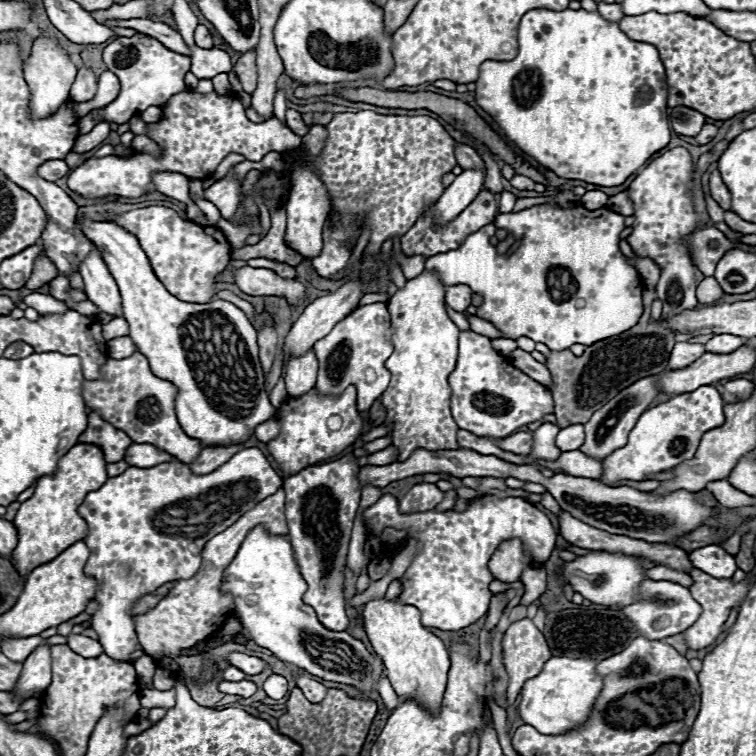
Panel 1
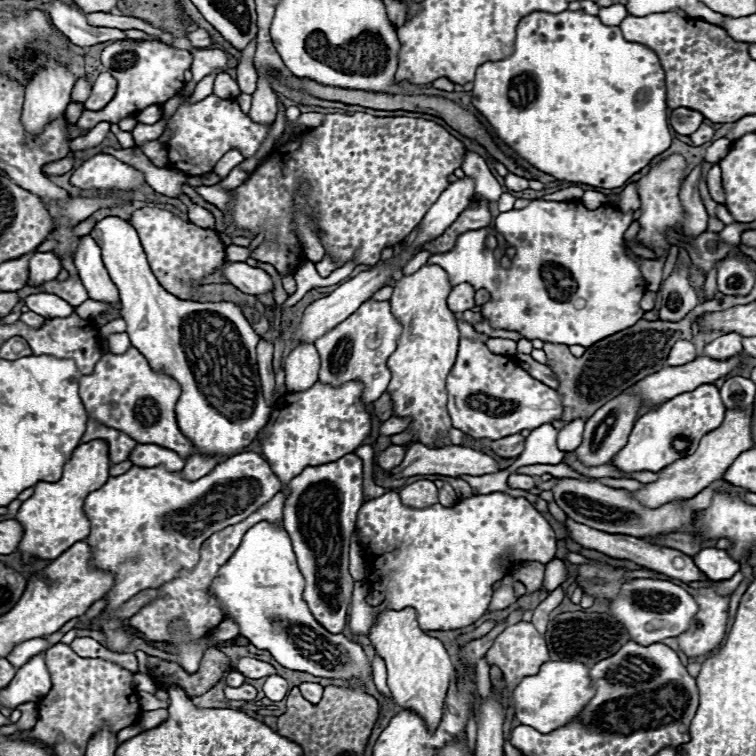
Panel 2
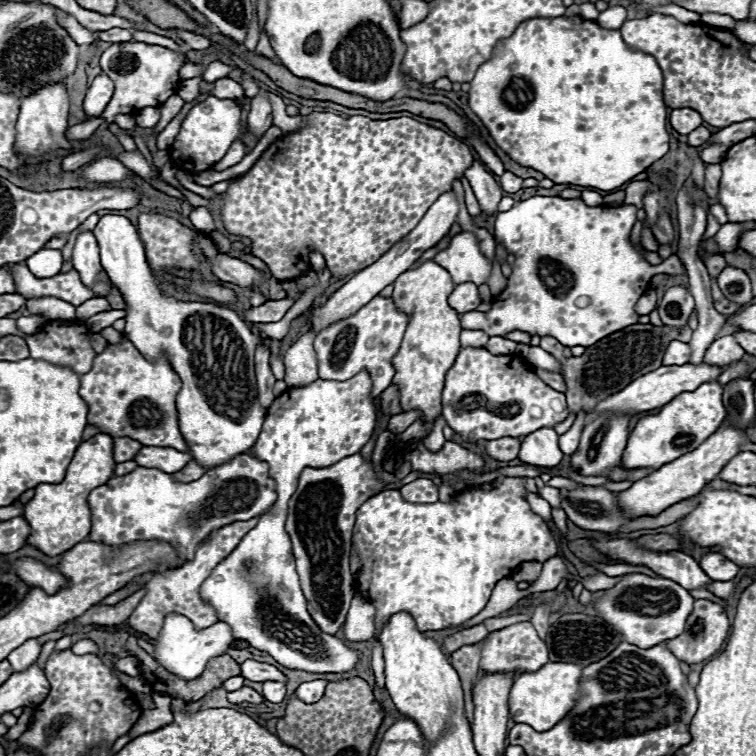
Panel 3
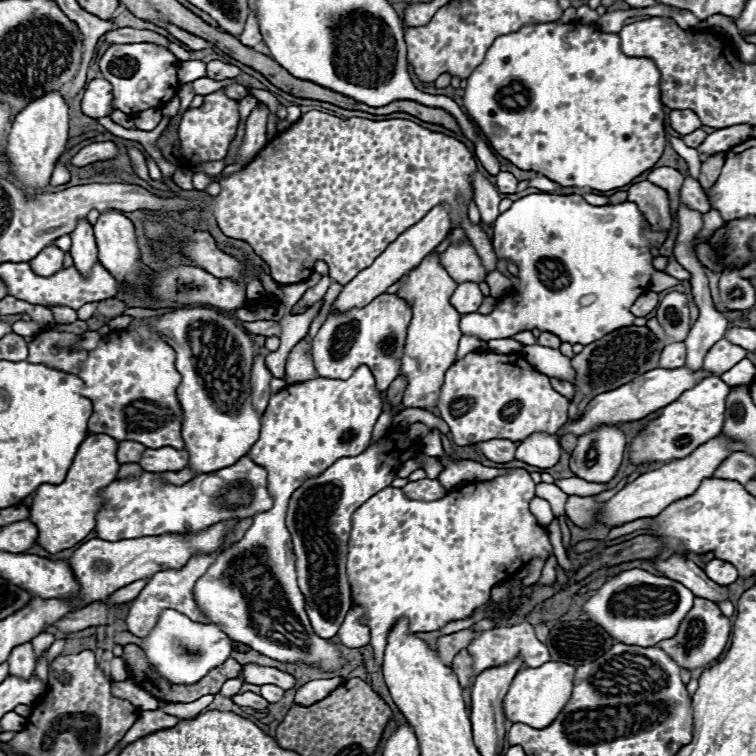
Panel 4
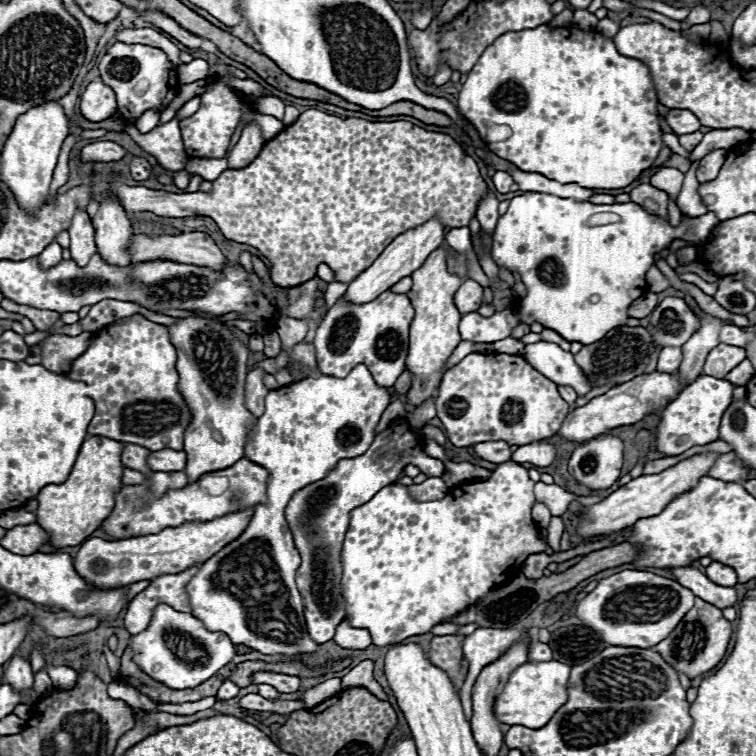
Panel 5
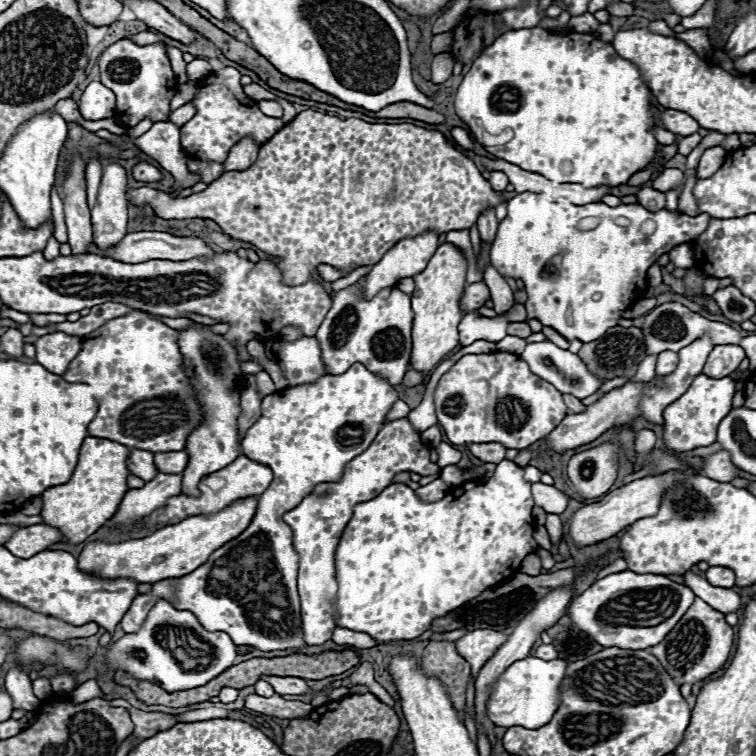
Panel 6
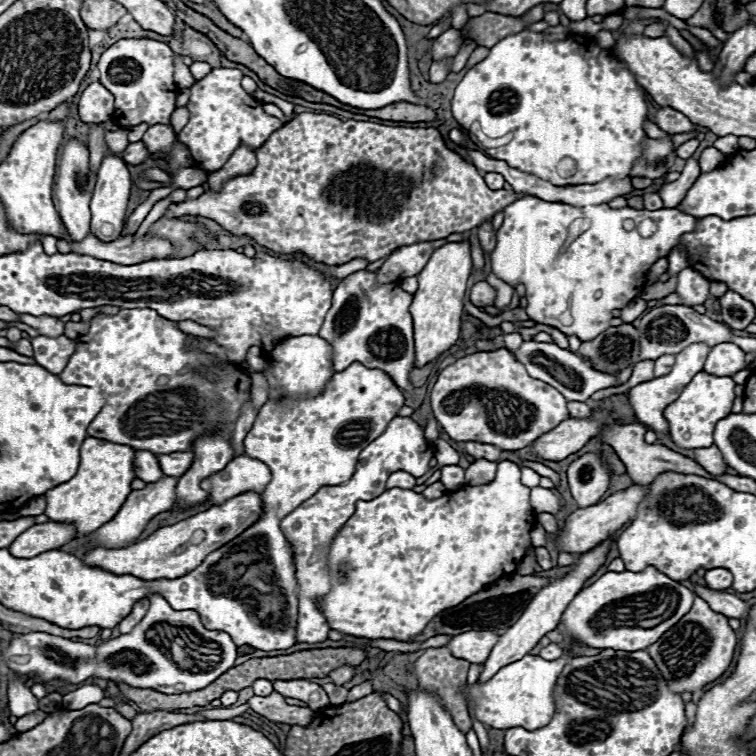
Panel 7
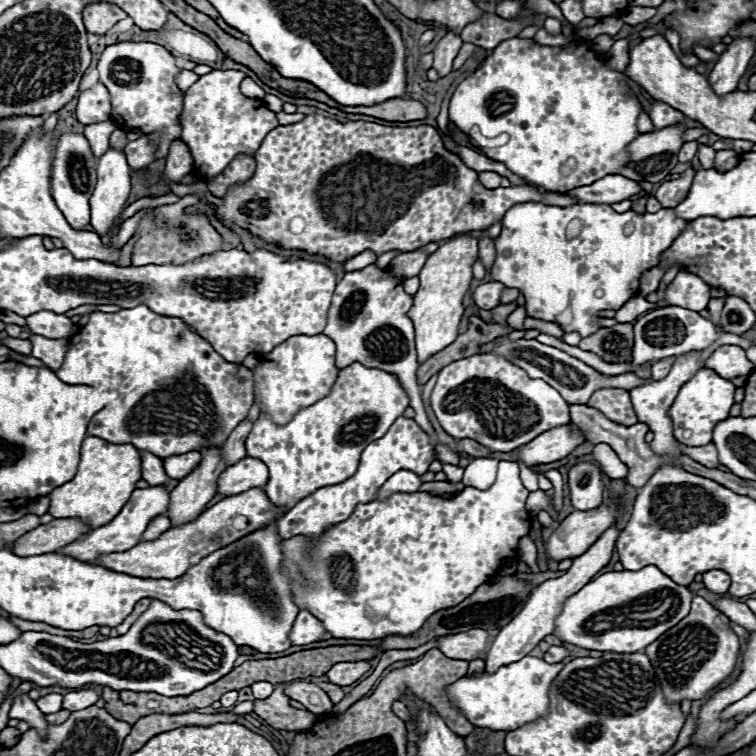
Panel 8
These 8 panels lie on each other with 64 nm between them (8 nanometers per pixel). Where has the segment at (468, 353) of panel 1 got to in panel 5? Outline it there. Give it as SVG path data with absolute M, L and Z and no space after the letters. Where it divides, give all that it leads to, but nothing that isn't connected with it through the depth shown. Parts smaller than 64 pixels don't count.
M468 354L456 366L444 372L436 396L438 418L444 424L446 436L454 446L472 446L476 442L496 442L504 440L510 446L524 446L536 440L550 438L558 432L566 414L568 404L560 398L558 386L536 372L522 356L510 354Z

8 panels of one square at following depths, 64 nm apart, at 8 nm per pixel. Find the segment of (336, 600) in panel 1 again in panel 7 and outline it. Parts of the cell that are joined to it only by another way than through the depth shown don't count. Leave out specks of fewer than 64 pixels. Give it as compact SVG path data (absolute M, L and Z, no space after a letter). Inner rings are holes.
M396 416L382 436L378 436L374 442L370 442L362 454L358 456L356 472L346 484L338 486L322 486L314 496L304 500L298 508L294 508L280 524L284 530L284 536L294 548L296 558L296 578L300 586L300 614L296 624L296 640L298 642L324 642L328 638L328 622L318 610L316 602L320 596L328 594L330 580L326 570L326 554L328 546L334 538L334 534L342 528L342 524L354 514L354 506L358 500L376 498L376 494L382 494L386 488L388 474L396 470L408 470L410 474L424 476L430 466L430 458L434 456L430 442L424 438L424 428L420 428L412 418ZM444 466L440 480L448 490L458 490L464 484L464 470L460 466Z

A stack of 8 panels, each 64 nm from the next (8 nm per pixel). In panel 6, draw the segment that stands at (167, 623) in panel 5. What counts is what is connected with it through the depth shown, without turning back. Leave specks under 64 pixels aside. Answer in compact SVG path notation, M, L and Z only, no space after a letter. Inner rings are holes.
M158 600L150 610L146 622L134 634L124 634L120 640L108 644L102 652L102 666L110 672L124 670L136 680L146 680L162 686L168 692L192 690L208 684L212 678L222 674L234 664L236 646L224 632L208 632L200 626L198 618L188 610L176 610L170 602ZM164 638L164 646L160 642ZM170 646L180 650L180 660L174 656ZM190 664L194 664L190 668Z

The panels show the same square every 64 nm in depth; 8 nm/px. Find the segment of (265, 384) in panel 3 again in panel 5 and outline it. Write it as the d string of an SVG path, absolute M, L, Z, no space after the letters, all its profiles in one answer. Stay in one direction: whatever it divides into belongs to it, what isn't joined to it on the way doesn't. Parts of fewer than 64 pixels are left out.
M254 368L246 376L246 406L254 418L264 414L264 398L268 394L268 390L262 384L262 376L264 376L264 370L260 368Z

